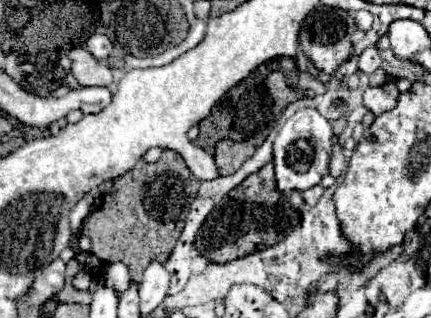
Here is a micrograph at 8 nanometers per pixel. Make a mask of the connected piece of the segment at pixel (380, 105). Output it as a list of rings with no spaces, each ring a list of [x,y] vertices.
[[[389,81],[387,85],[365,89],[363,105],[369,111],[373,111],[375,115],[381,115],[381,113],[385,113],[385,111],[389,111],[389,109],[393,109],[397,105],[399,95],[401,95],[401,91],[397,89],[397,85],[393,81]]]

